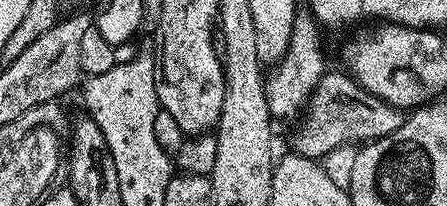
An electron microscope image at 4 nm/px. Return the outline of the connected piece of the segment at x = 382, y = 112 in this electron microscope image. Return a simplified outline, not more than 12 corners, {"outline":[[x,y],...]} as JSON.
{"outline":[[327,71],[293,145],[322,159],[392,135],[403,110]]}

